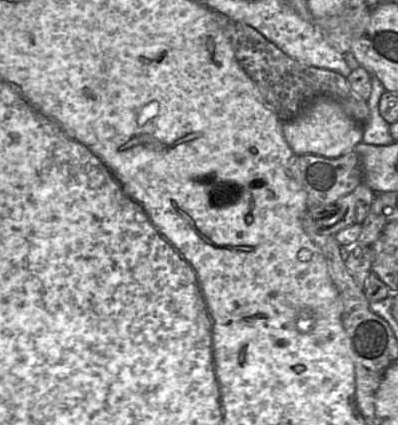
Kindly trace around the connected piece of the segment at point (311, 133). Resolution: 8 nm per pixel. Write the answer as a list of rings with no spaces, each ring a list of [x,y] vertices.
[[[320,95],[310,100],[293,119],[282,122],[283,136],[297,155],[312,154],[326,158],[338,158],[362,142],[364,128],[352,119],[335,99]]]

